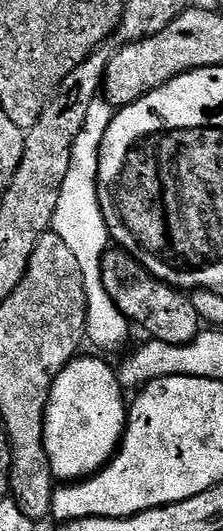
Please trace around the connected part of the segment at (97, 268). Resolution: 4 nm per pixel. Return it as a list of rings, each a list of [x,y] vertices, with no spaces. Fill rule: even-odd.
[[[102,98],[95,99],[88,108],[86,122],[74,144],[69,170],[61,185],[58,206],[50,227],[68,250],[72,251],[80,267],[86,298],[87,341],[100,350],[110,352],[118,349],[125,342],[130,330],[126,316],[108,298],[102,276],[102,258],[110,246],[108,244],[110,231],[103,218],[102,208],[99,206],[97,179],[99,150],[102,147],[104,134],[113,120],[113,113],[114,109]]]

